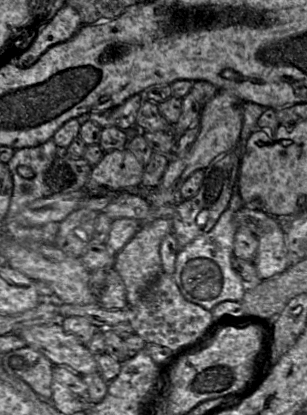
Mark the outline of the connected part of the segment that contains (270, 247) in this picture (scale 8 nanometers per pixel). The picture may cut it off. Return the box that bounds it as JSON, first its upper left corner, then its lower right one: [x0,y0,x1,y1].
[254,220,291,280]

